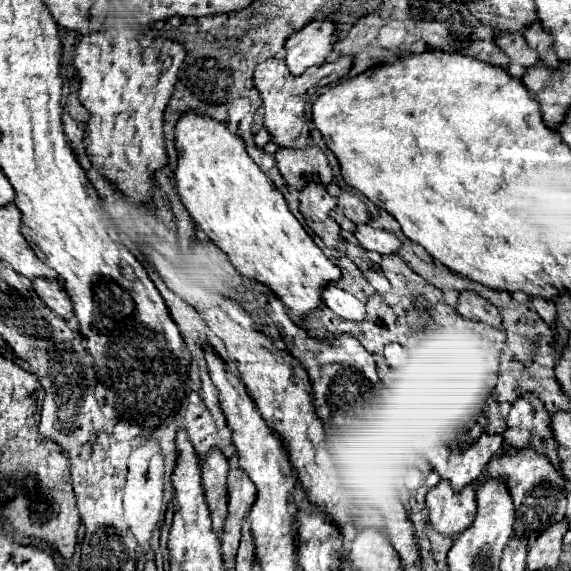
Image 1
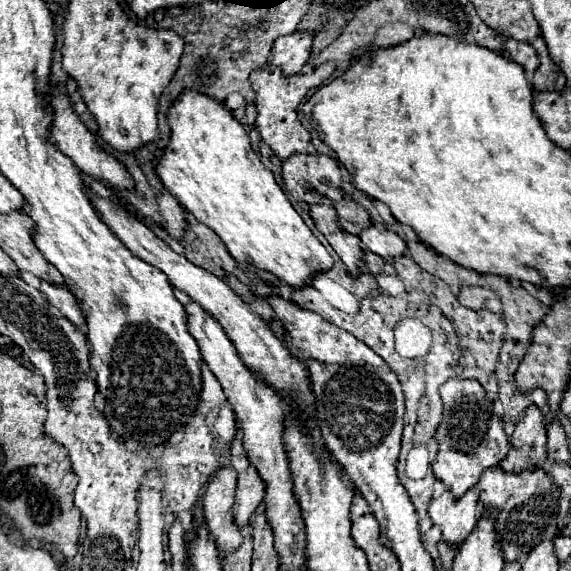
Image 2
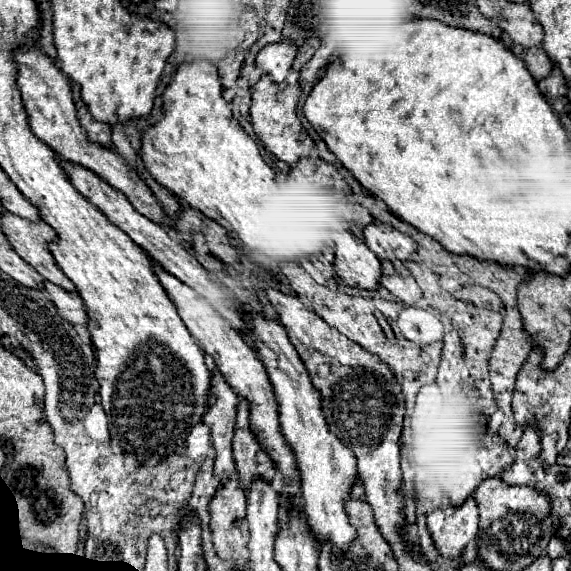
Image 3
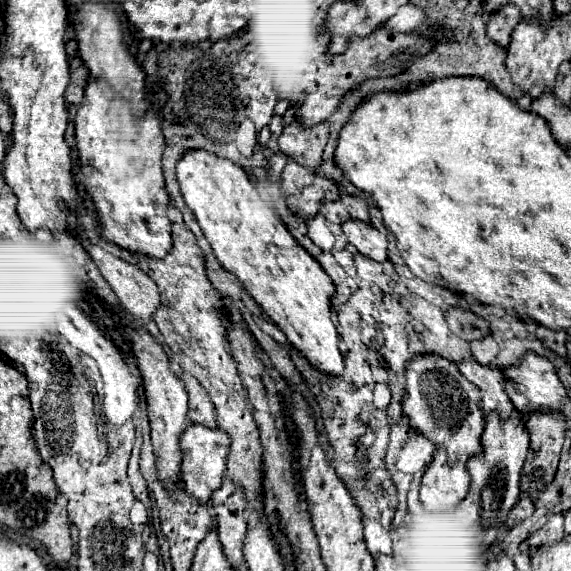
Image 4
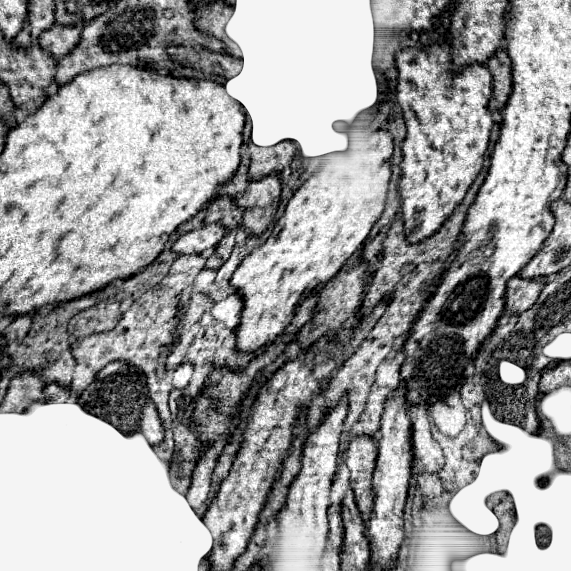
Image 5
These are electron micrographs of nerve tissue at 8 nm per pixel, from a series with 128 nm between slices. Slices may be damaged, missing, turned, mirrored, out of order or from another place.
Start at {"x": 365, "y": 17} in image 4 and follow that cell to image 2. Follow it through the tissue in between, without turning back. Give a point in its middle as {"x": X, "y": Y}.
{"x": 291, "y": 53}

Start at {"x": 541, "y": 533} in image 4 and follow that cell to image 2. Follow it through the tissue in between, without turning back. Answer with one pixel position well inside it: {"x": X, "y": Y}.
{"x": 540, "y": 568}

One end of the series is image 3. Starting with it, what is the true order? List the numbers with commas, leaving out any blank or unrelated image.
3, 2, 1, 5, 4

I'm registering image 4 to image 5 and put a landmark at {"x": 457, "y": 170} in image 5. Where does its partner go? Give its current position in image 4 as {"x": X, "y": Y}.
{"x": 113, "y": 170}

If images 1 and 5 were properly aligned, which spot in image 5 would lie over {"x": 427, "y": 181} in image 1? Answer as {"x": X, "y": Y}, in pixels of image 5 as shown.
{"x": 143, "y": 181}

